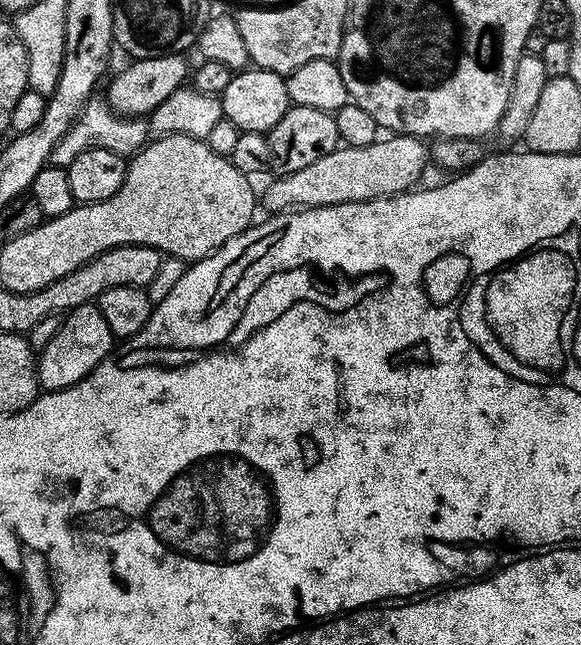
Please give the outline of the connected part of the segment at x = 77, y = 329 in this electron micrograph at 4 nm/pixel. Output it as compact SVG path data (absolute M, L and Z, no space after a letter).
M95 303L80 305L69 311L63 319L60 329L38 352L36 378L44 392L57 392L82 382L82 378L86 378L101 362L109 359L114 351L112 331L110 326L106 326L106 318L102 318L102 310Z

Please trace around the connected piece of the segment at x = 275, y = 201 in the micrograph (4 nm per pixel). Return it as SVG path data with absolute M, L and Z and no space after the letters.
M392 134L387 137L389 140L383 140L383 138L377 138L372 144L366 146L341 146L333 150L330 154L326 154L326 158L318 158L318 162L314 162L310 166L304 167L302 170L298 170L294 174L289 176L276 176L273 179L273 184L269 186L264 192L264 204L269 209L269 213L275 214L277 212L282 212L285 210L299 210L305 206L319 206L321 204L341 204L342 202L354 202L355 200L377 200L379 196L396 196L400 192L406 192L417 187L420 175L424 172L424 167L430 164L430 152L426 147L425 141L423 139L414 136L405 136L403 134Z

